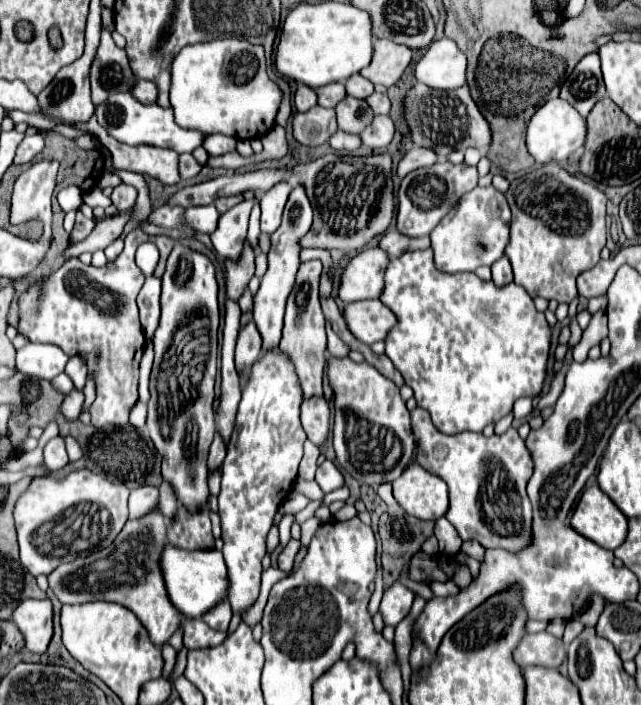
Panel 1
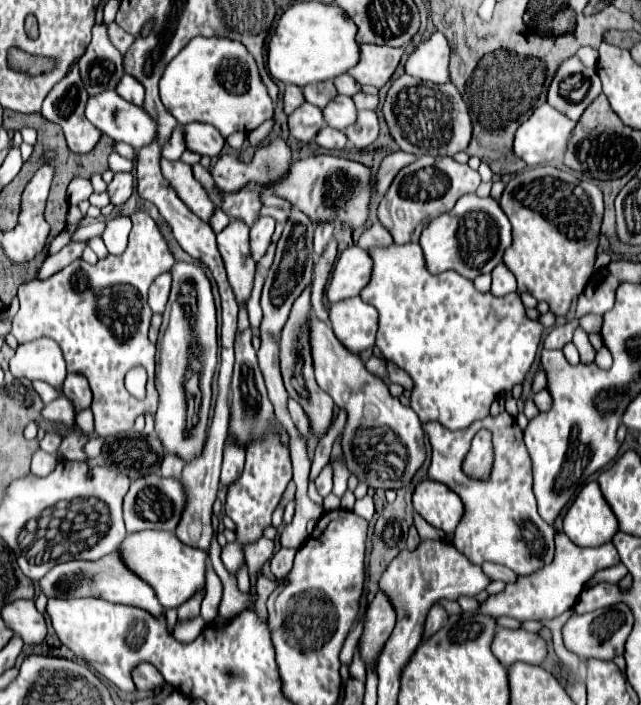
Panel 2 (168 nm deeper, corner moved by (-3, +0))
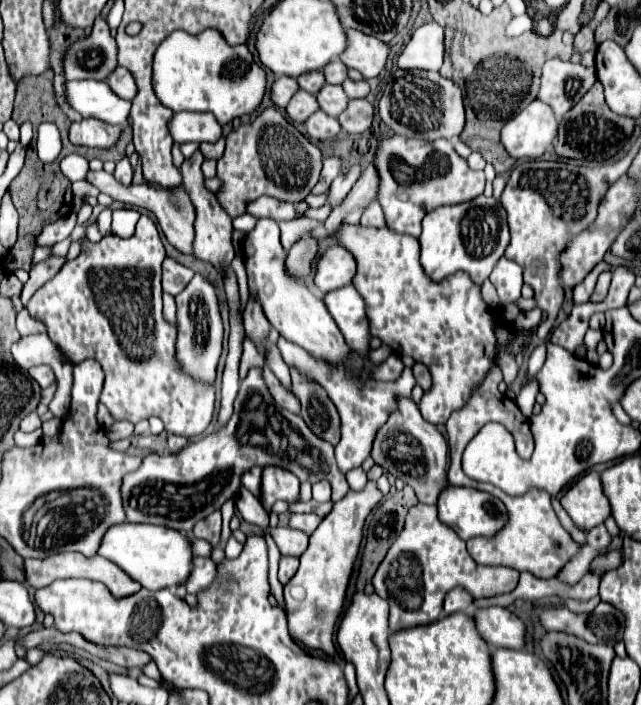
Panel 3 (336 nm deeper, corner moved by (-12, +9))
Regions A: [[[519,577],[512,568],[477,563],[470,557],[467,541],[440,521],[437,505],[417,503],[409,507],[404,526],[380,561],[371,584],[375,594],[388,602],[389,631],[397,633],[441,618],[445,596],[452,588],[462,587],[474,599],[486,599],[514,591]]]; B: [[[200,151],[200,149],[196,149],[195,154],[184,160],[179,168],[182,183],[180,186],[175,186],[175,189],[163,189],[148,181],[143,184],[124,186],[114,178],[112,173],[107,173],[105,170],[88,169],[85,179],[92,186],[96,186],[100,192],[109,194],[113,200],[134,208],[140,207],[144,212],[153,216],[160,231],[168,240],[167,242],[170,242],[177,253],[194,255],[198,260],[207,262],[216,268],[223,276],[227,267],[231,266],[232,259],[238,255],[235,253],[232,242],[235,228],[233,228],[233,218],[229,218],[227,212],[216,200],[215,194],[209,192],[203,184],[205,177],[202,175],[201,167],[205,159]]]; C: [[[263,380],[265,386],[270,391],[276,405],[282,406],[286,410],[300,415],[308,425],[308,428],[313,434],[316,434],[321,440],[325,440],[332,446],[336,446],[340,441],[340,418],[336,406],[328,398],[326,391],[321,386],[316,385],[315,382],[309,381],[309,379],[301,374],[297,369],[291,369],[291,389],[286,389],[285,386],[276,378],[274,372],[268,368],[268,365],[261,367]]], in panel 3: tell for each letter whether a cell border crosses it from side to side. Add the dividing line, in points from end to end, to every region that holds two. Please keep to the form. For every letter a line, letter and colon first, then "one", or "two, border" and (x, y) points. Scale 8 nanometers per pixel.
A: one
B: two, border (182, 182), (195, 210), (194, 238), (192, 242), (193, 254)
C: two, border (291, 389), (299, 402), (299, 414)

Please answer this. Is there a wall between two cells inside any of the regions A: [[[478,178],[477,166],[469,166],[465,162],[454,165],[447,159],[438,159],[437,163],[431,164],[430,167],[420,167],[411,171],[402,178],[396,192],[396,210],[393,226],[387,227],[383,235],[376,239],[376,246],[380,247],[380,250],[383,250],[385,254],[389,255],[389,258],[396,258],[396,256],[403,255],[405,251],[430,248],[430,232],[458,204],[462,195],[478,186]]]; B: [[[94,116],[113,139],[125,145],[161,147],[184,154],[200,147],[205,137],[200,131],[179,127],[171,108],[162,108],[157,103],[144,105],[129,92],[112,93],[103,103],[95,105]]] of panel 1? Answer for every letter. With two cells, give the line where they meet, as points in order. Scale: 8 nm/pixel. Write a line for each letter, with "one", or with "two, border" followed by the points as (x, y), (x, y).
A: two, border (392, 226), (409, 237), (428, 236)
B: one

